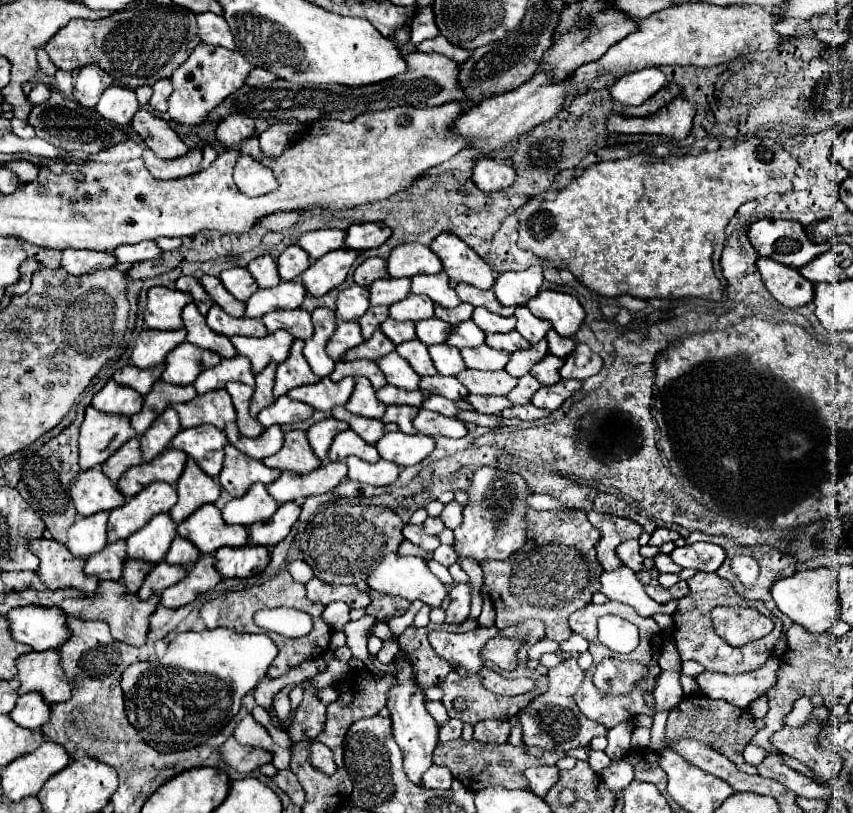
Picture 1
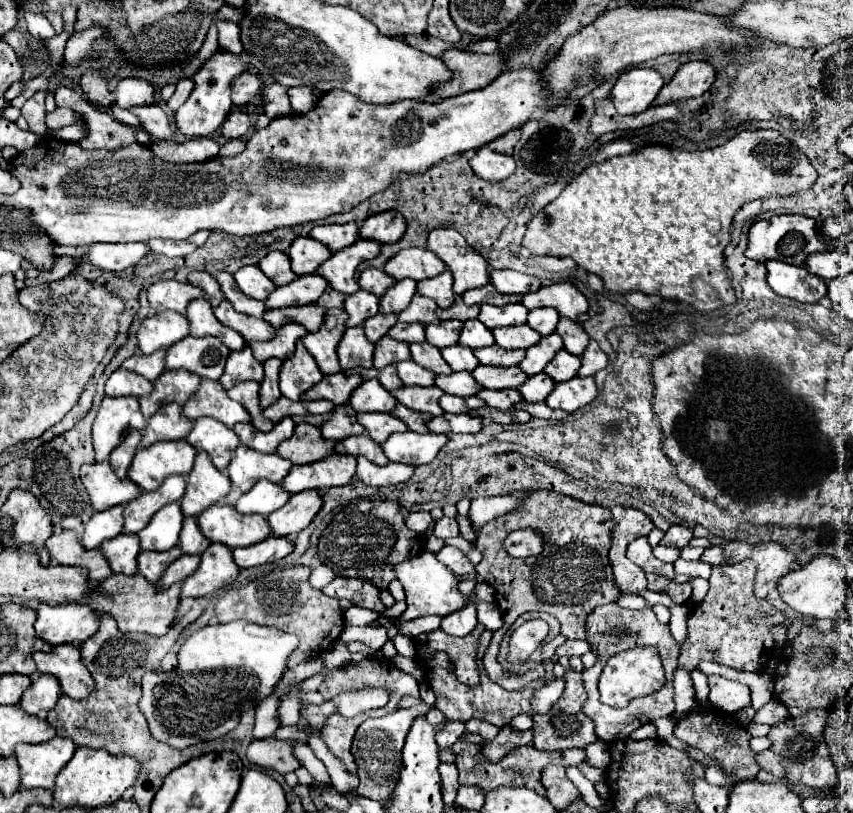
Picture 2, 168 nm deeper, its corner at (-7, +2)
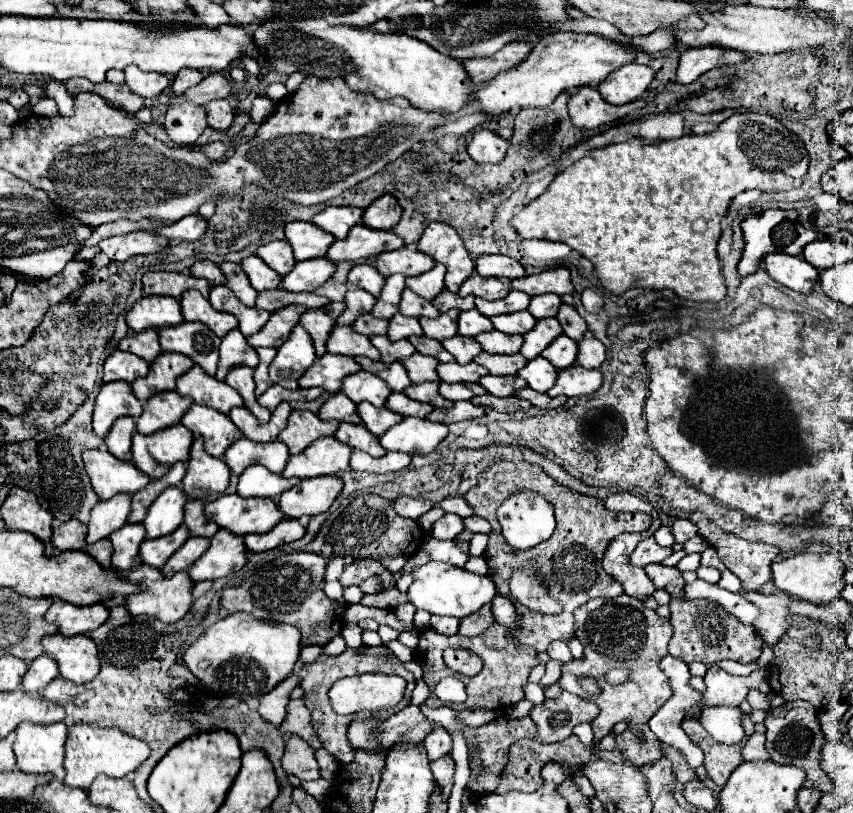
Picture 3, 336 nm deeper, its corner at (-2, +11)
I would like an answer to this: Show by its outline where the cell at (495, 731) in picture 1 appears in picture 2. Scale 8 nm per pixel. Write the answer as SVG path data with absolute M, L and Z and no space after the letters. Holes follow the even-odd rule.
M502 727L502 731L484 747L484 755L490 761L498 763L512 749L520 745L530 745L530 743L532 743L532 731L512 731L510 727Z

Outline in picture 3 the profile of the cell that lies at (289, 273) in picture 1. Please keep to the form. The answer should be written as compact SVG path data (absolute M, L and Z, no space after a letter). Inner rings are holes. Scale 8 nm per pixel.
M311 222L285 224L285 240L291 244L297 262L325 256L329 246L335 242L335 238L329 232L323 232Z

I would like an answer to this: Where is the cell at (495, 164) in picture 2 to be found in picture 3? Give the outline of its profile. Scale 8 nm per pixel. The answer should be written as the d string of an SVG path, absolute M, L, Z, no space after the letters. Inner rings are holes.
M477 130L471 138L471 144L467 146L469 156L479 164L497 164L505 158L509 148L509 142L501 136L489 132L489 130Z

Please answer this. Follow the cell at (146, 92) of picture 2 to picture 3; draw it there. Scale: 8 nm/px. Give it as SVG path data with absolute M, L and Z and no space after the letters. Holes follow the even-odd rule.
M127 66L125 84L129 86L131 92L143 98L153 98L153 96L159 96L169 86L169 78L159 72L143 72L137 66Z

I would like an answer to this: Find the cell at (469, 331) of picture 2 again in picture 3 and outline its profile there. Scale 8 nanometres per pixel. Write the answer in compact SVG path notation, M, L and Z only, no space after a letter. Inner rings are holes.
M467 310L459 314L459 334L461 336L477 336L481 332L493 330L493 324L487 316L479 314L477 310Z

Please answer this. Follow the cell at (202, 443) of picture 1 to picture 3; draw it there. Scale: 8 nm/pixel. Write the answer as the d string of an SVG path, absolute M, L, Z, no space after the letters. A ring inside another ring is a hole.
M193 404L189 412L181 418L181 424L189 428L193 434L203 436L205 452L217 458L221 458L225 450L243 436L227 414L197 404Z

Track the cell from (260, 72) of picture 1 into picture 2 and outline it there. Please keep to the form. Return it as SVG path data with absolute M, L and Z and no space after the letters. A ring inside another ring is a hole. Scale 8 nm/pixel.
M240 73L234 83L230 85L230 95L232 95L232 103L242 107L246 103L250 103L260 91L260 79L256 73Z

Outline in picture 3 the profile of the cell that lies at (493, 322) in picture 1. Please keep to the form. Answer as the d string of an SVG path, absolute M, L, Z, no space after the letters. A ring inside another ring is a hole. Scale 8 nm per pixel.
M511 290L509 296L501 298L501 300L493 300L493 302L477 298L477 310L481 314L485 314L487 318L491 318L491 316L497 316L497 314L511 314L511 312L527 310L529 300L531 300L531 296L527 296L525 292Z

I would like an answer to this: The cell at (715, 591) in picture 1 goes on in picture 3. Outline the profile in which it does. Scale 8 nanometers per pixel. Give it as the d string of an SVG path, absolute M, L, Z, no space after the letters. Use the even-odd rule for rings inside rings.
M673 598L669 602L671 608L671 626L673 638L669 642L669 654L683 660L683 662L703 662L703 664L717 664L721 660L735 660L735 662L755 662L761 656L763 640L755 632L753 626L745 626L727 614L719 604L711 600L683 600Z

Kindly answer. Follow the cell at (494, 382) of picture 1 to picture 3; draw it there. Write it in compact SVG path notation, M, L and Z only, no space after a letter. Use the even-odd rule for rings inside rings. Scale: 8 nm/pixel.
M481 352L473 358L477 364L485 366L489 370L489 374L493 376L509 376L509 374L517 374L525 364L527 360L523 360L521 354L487 354L487 352Z

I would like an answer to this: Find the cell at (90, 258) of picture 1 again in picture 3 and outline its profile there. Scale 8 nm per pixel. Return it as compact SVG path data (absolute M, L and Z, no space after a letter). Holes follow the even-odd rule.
M139 230L139 232L129 232L129 234L123 234L123 236L113 236L113 238L101 240L99 248L101 248L103 254L109 256L109 260L123 262L123 260L137 256L137 254L161 252L167 244L169 244L167 238Z

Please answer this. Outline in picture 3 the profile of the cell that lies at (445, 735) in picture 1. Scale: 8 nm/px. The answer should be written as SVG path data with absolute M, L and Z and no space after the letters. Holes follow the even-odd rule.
M431 722L431 732L425 736L423 744L431 760L437 760L439 756L445 756L451 752L451 736L437 722Z

